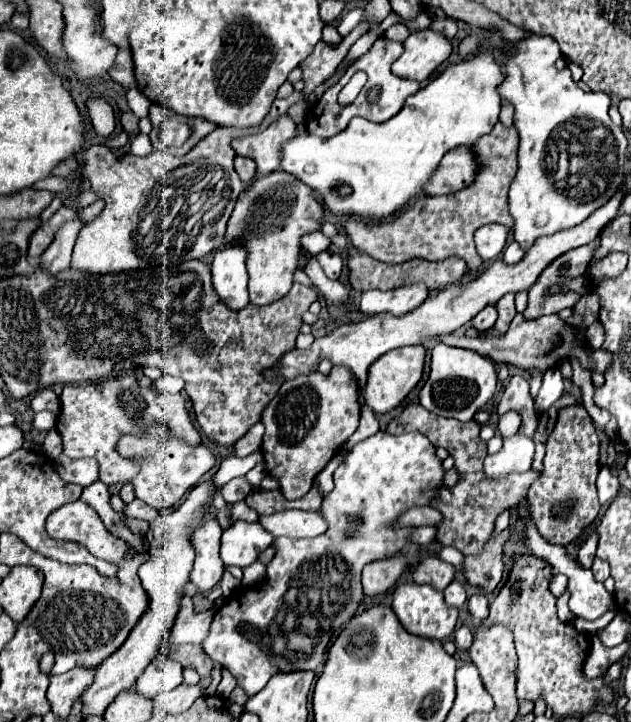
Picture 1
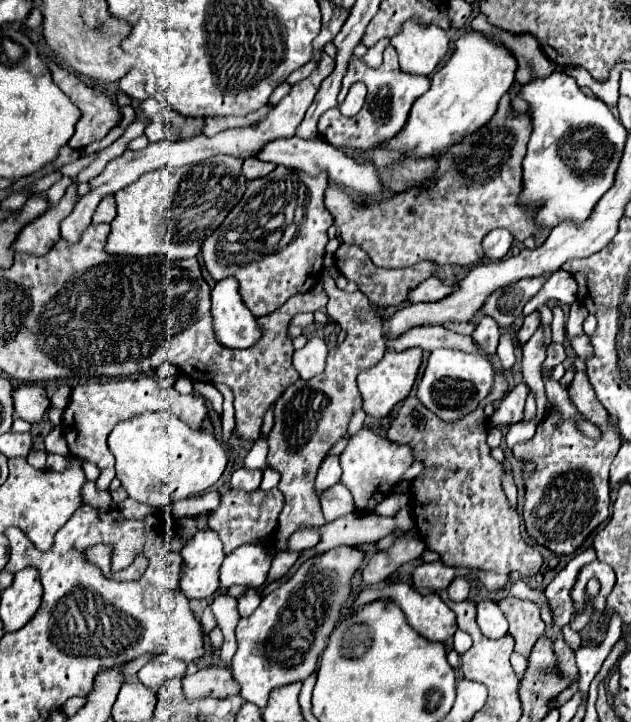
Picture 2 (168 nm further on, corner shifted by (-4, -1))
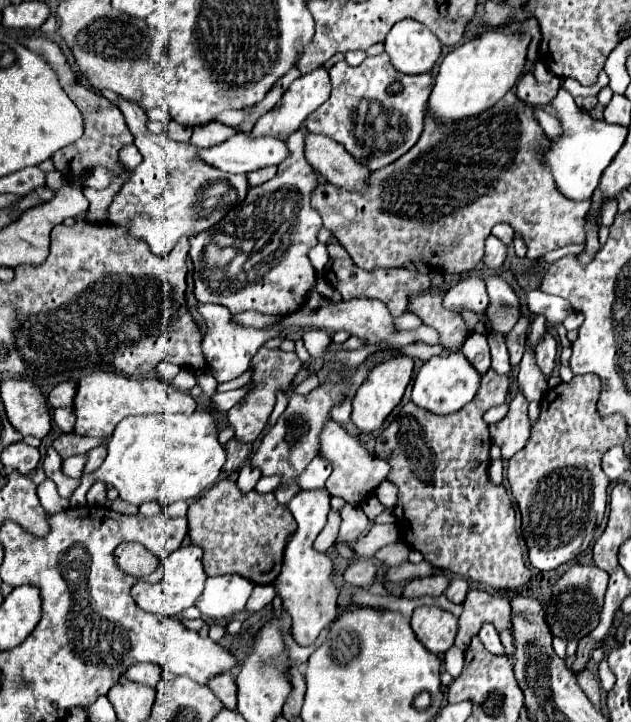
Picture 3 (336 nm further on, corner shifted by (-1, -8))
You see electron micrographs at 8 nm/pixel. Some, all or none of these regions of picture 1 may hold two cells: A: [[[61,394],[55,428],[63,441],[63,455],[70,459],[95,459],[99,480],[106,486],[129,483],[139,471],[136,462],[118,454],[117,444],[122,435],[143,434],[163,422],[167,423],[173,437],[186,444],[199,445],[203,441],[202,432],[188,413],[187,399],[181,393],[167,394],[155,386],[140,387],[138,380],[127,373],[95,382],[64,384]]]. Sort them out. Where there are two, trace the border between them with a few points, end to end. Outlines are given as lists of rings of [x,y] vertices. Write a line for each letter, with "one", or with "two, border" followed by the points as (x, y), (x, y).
A: one

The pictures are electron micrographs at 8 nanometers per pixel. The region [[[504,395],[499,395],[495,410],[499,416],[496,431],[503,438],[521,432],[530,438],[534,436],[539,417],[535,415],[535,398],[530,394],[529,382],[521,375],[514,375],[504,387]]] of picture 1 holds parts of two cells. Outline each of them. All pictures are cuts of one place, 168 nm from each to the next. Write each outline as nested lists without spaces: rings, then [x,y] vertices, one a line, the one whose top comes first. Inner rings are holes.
[[[518,374],[508,380],[505,386],[508,387],[504,389],[502,399],[499,395],[494,411],[498,416],[511,410],[518,411],[522,417],[520,432],[532,438],[536,432],[539,417],[535,415],[535,398],[530,394],[529,382]]]
[[[511,410],[499,416],[499,421],[497,422],[497,433],[506,438],[506,436],[512,436],[515,432],[520,431],[522,417],[518,411]]]

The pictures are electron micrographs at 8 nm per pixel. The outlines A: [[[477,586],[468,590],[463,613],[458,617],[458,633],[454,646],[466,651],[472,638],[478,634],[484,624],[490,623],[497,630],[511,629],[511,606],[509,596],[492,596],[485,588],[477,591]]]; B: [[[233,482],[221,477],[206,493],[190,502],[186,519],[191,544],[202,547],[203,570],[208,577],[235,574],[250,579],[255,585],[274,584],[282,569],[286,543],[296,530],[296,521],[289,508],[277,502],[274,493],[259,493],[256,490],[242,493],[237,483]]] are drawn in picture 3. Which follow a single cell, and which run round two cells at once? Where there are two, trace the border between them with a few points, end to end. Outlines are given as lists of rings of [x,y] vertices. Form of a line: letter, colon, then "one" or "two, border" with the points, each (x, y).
A: one
B: one

